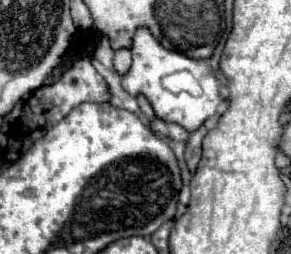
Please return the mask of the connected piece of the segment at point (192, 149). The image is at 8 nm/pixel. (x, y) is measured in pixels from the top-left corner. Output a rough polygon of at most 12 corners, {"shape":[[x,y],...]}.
{"shape":[[200,126],[186,142],[186,164],[196,170],[202,156],[202,138],[208,130]]}

